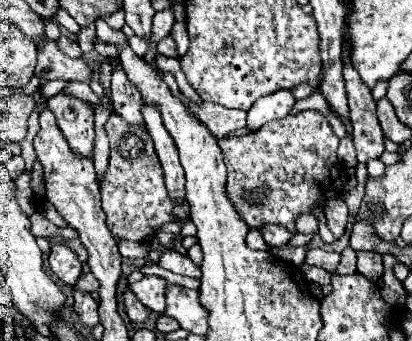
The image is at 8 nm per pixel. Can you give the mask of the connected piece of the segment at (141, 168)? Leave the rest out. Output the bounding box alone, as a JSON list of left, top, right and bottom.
[100,114,190,242]

